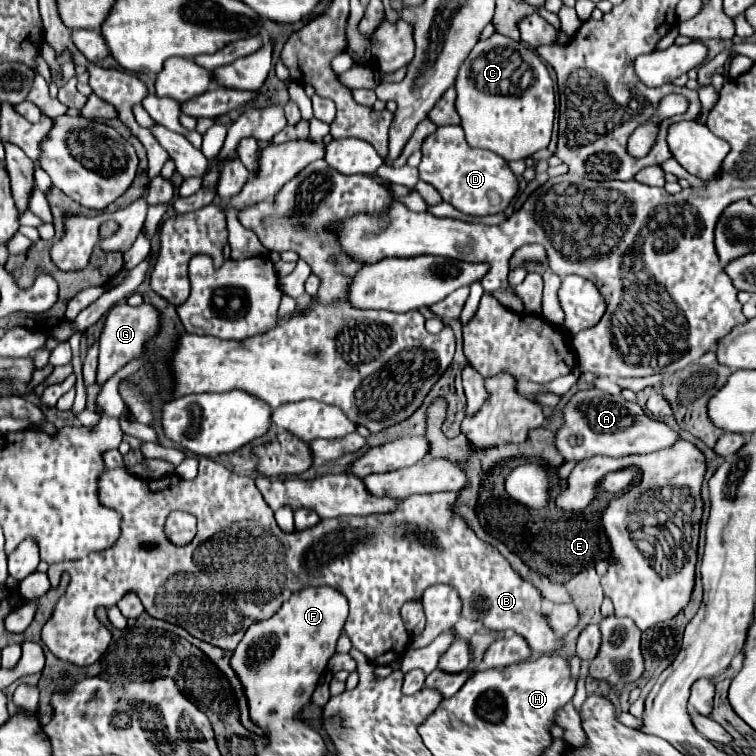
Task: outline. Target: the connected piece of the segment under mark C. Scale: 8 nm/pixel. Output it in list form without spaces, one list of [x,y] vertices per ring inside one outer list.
[[[495,33],[489,39],[479,41],[461,65],[459,75],[455,79],[455,89],[457,89],[455,109],[461,117],[461,127],[471,147],[489,149],[503,157],[505,161],[517,161],[549,145],[555,119],[553,81],[547,71],[547,65],[541,61],[537,51],[525,45],[523,41],[513,41],[501,33]]]

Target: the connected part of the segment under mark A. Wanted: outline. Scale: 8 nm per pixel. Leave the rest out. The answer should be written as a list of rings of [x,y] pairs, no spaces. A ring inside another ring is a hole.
[[[599,389],[575,393],[563,411],[563,417],[565,423],[555,433],[555,445],[565,461],[583,461],[593,455],[625,457],[633,453],[651,453],[667,449],[681,439],[669,425],[651,419],[641,405],[629,403],[623,397],[607,395]]]

